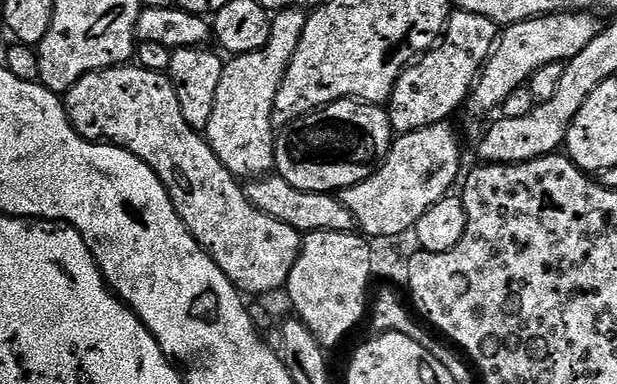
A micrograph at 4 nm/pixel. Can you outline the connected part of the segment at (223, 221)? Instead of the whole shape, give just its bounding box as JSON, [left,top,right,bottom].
[62,65,301,297]

